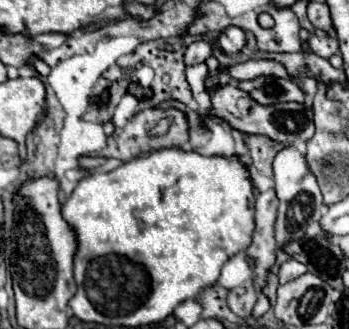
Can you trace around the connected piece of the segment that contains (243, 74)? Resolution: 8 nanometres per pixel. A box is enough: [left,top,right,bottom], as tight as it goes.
[217,60,291,82]

